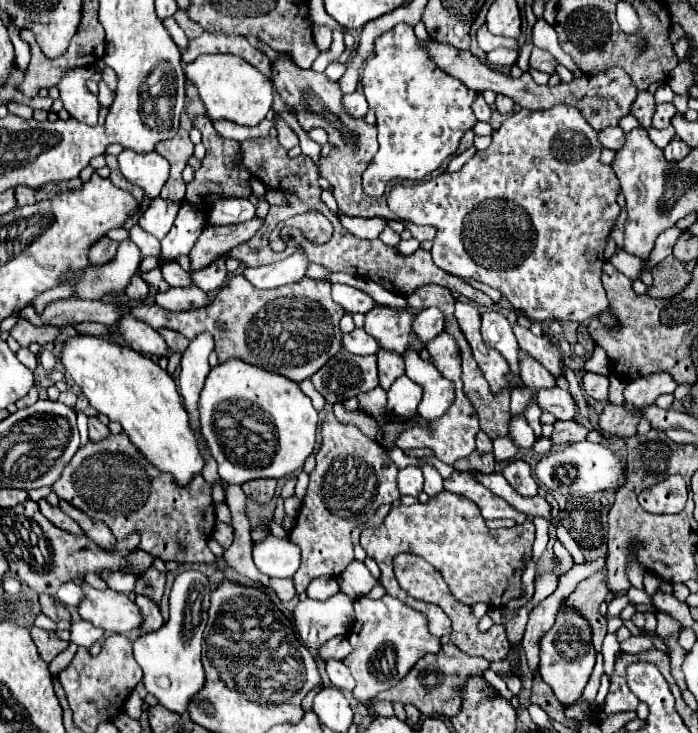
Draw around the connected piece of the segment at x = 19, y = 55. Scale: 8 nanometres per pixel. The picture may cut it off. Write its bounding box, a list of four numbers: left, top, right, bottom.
[7,18,31,73]

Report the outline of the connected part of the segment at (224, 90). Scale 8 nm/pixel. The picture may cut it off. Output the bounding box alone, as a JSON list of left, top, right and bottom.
[187,54,273,126]

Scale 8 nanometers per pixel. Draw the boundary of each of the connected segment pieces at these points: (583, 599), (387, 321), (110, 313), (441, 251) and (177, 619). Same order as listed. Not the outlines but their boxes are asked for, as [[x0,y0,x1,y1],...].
[[565,566,611,652],[363,306,423,354],[19,298,119,326],[387,106,621,322],[133,570,209,714]]

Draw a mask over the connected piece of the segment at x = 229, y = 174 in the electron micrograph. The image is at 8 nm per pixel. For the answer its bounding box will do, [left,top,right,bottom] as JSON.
[185,116,251,204]

